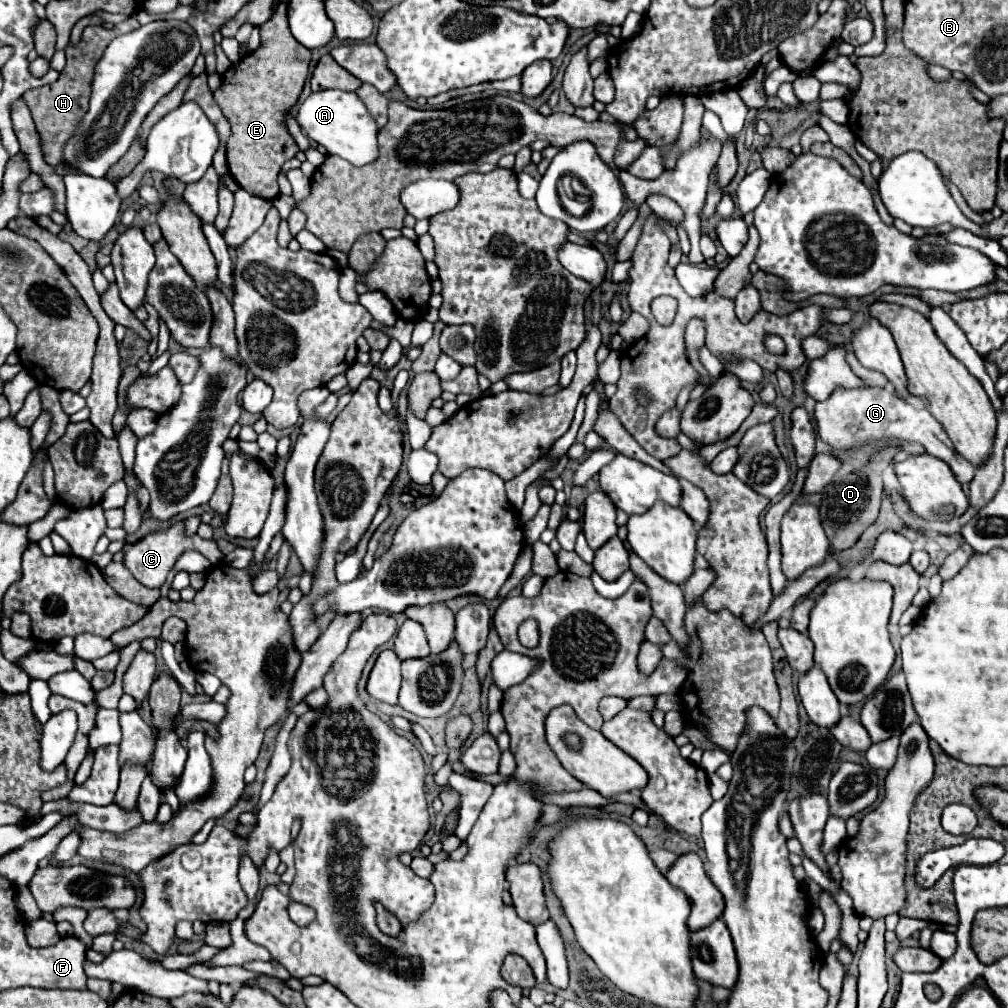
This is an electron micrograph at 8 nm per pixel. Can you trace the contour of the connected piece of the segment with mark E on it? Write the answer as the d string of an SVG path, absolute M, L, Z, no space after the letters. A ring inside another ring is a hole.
M281 2L277 6L277 12L273 14L273 18L265 24L259 26L261 32L261 44L257 50L245 54L239 62L231 64L231 68L223 74L223 82L221 88L213 92L215 102L219 104L219 108L223 110L225 118L231 124L231 138L227 142L227 166L229 166L229 174L231 178L249 194L265 198L265 200L273 200L279 194L279 186L277 186L277 176L281 172L281 166L285 160L293 158L299 148L295 144L295 140L291 138L291 134L285 130L285 114L289 112L289 108L297 102L305 78L307 78L307 68L309 68L309 60L311 60L311 50L307 50L305 46L301 46L287 24L287 4Z

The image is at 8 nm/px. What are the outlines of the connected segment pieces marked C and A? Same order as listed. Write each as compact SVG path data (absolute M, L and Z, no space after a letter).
M181 520L181 522L175 522L175 524L167 526L167 528L161 528L161 530L155 530L155 532L151 532L151 534L147 534L145 538L137 540L135 544L127 542L127 544L123 546L123 554L125 554L123 564L125 564L125 568L127 568L141 584L145 584L147 588L159 588L159 586L167 580L167 576L169 576L169 572L173 570L177 558L179 558L183 552L187 552L187 550L199 550L211 564L219 564L219 562L223 560L223 554L219 552L217 542L215 542L213 538L211 538L211 540L205 540L205 538L201 538L199 534L191 534L191 536L189 536L189 534L185 532L185 520Z
M319 90L311 92L309 98L297 108L295 114L301 130L317 144L325 146L329 154L341 156L353 166L365 166L377 156L377 124L373 122L367 108L355 92L345 90Z

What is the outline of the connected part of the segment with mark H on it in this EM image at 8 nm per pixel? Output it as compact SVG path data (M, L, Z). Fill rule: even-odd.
M131 16L125 22L117 24L113 30L107 30L103 26L87 26L83 30L81 42L77 46L67 46L65 54L67 54L67 64L61 70L59 78L53 84L41 86L41 88L33 88L27 90L23 94L23 100L27 102L37 132L41 136L41 146L43 146L43 154L45 154L45 162L47 164L59 164L63 160L63 148L69 142L69 138L73 138L73 134L77 132L81 118L87 114L89 110L89 96L91 96L91 86L93 86L93 76L95 76L95 64L101 60L105 48L109 46L109 42L121 34L127 34L131 30L137 30L141 24Z

